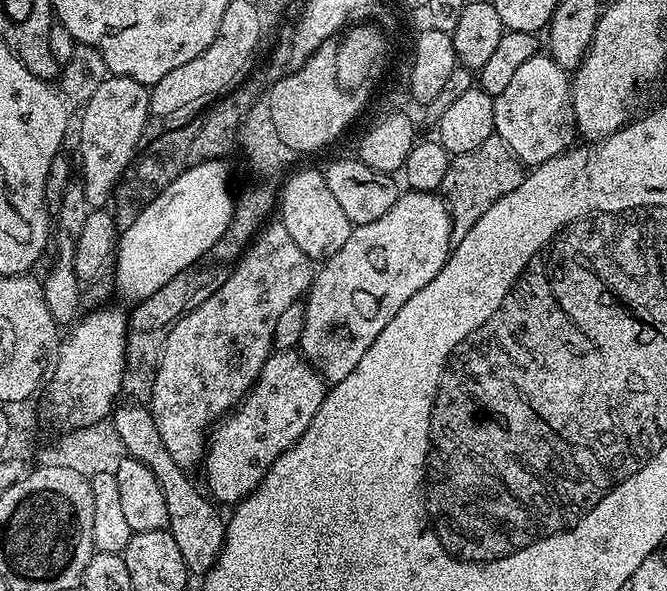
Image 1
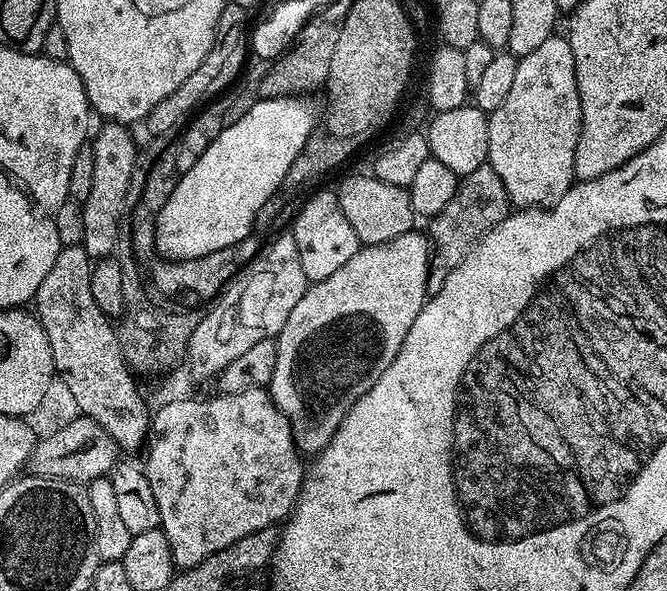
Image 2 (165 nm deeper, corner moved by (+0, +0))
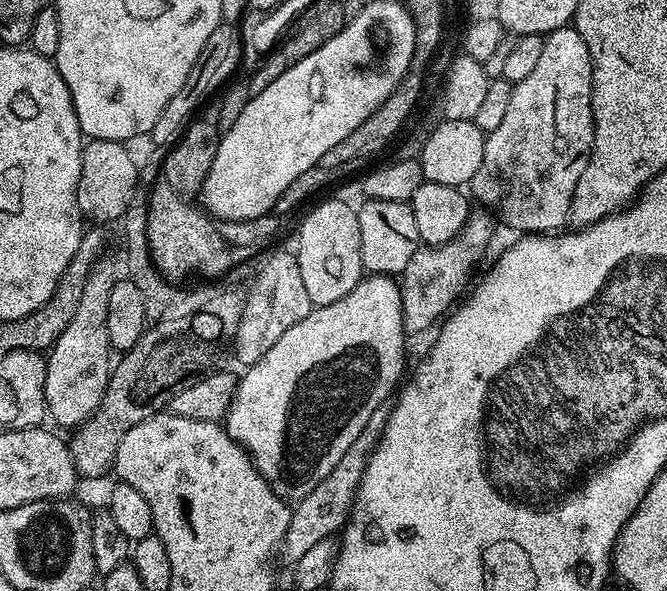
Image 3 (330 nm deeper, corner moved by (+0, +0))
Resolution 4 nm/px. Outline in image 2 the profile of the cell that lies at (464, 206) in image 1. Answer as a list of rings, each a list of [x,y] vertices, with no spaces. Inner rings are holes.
[[[483,164],[474,174],[459,177],[454,198],[431,221],[430,231],[430,267],[428,270],[429,293],[442,290],[450,270],[466,258],[466,254],[483,238],[495,224],[500,224],[510,215],[510,201],[506,186],[489,164]]]

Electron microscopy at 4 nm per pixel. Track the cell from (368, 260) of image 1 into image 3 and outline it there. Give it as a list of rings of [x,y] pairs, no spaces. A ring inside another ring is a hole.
[[[368,274],[358,282],[358,286],[354,286],[354,290],[350,290],[350,294],[346,294],[346,298],[313,307],[312,313],[302,318],[302,322],[290,326],[290,330],[286,330],[286,334],[282,334],[282,338],[278,338],[278,342],[274,342],[274,346],[270,346],[270,350],[266,350],[266,354],[258,358],[258,362],[247,365],[245,372],[248,373],[244,377],[241,375],[236,385],[236,393],[226,417],[226,427],[230,438],[237,440],[248,451],[252,457],[252,465],[283,500],[295,502],[306,498],[306,494],[310,494],[310,490],[314,490],[314,486],[318,486],[318,482],[322,482],[322,478],[326,478],[326,474],[330,474],[330,470],[338,466],[338,458],[342,458],[342,454],[346,454],[346,450],[354,446],[354,438],[362,434],[366,422],[370,422],[370,414],[374,414],[374,410],[385,403],[384,399],[391,394],[392,387],[401,383],[400,375],[404,372],[404,339],[406,333],[399,283],[390,276]]]

